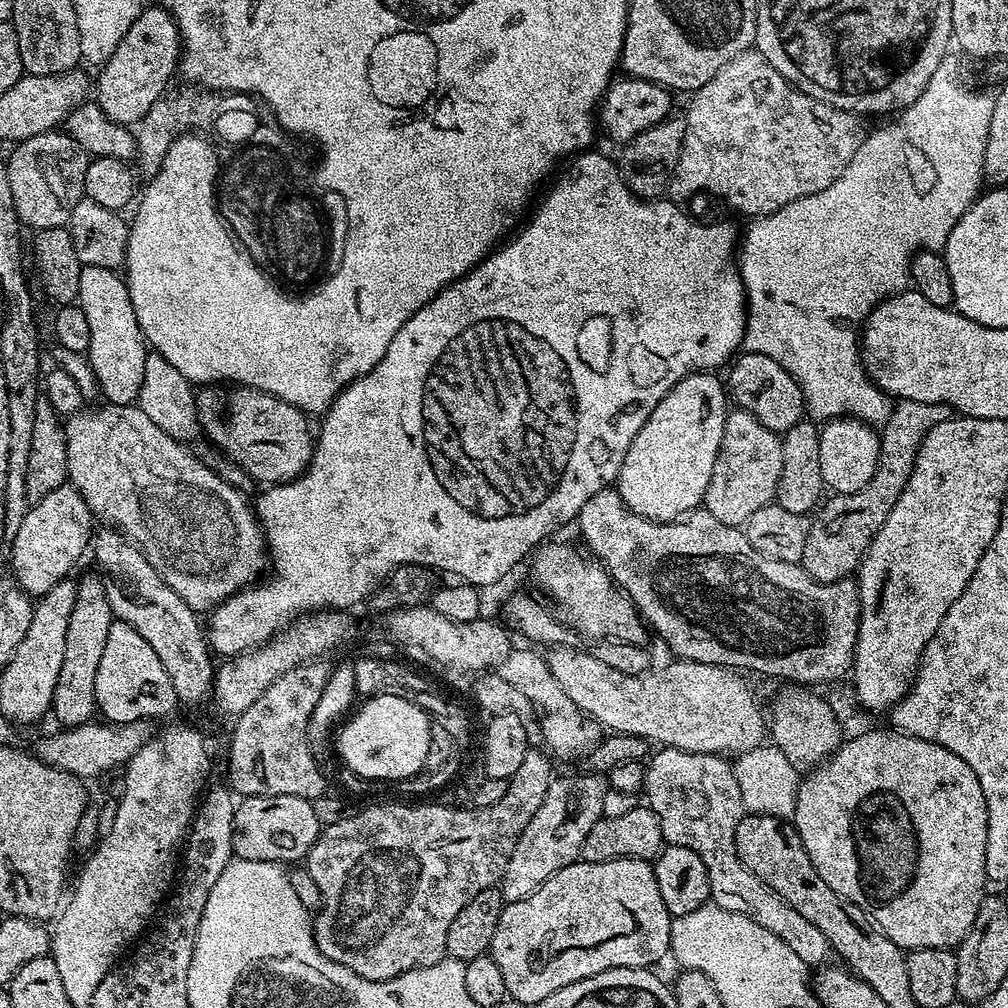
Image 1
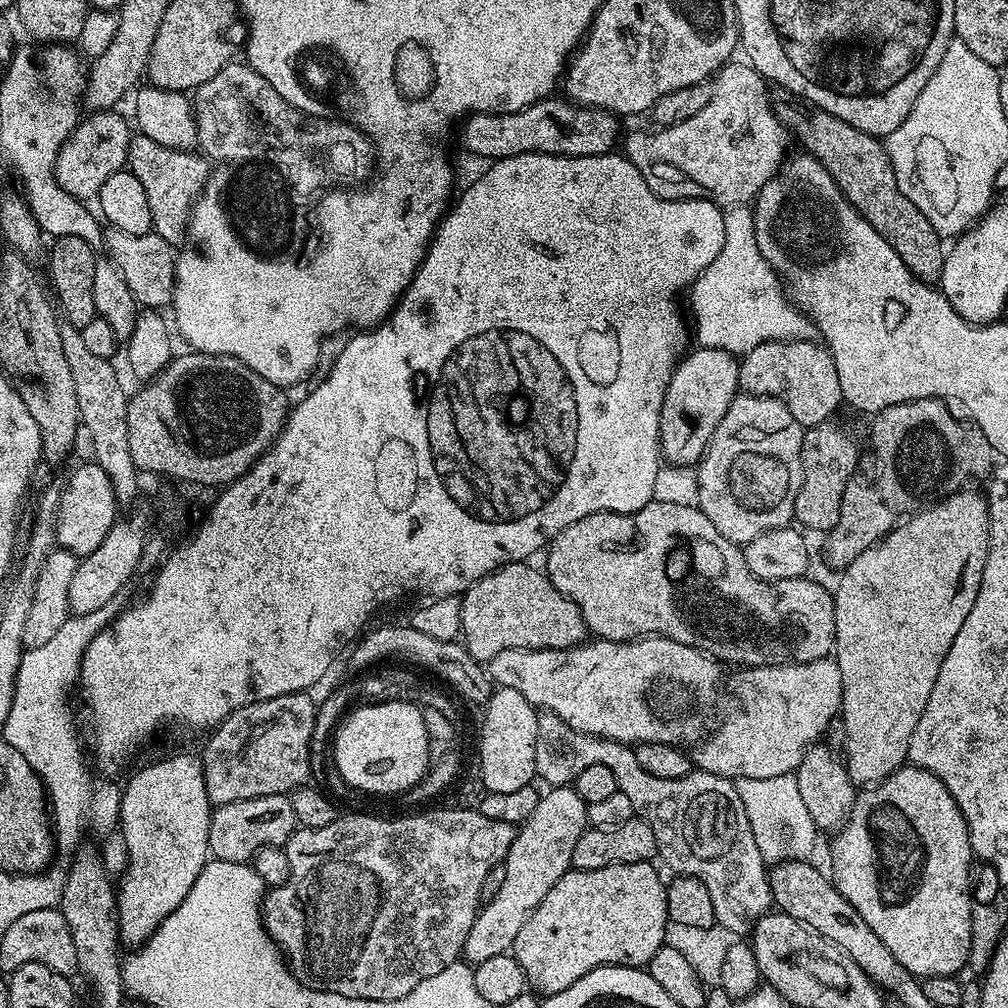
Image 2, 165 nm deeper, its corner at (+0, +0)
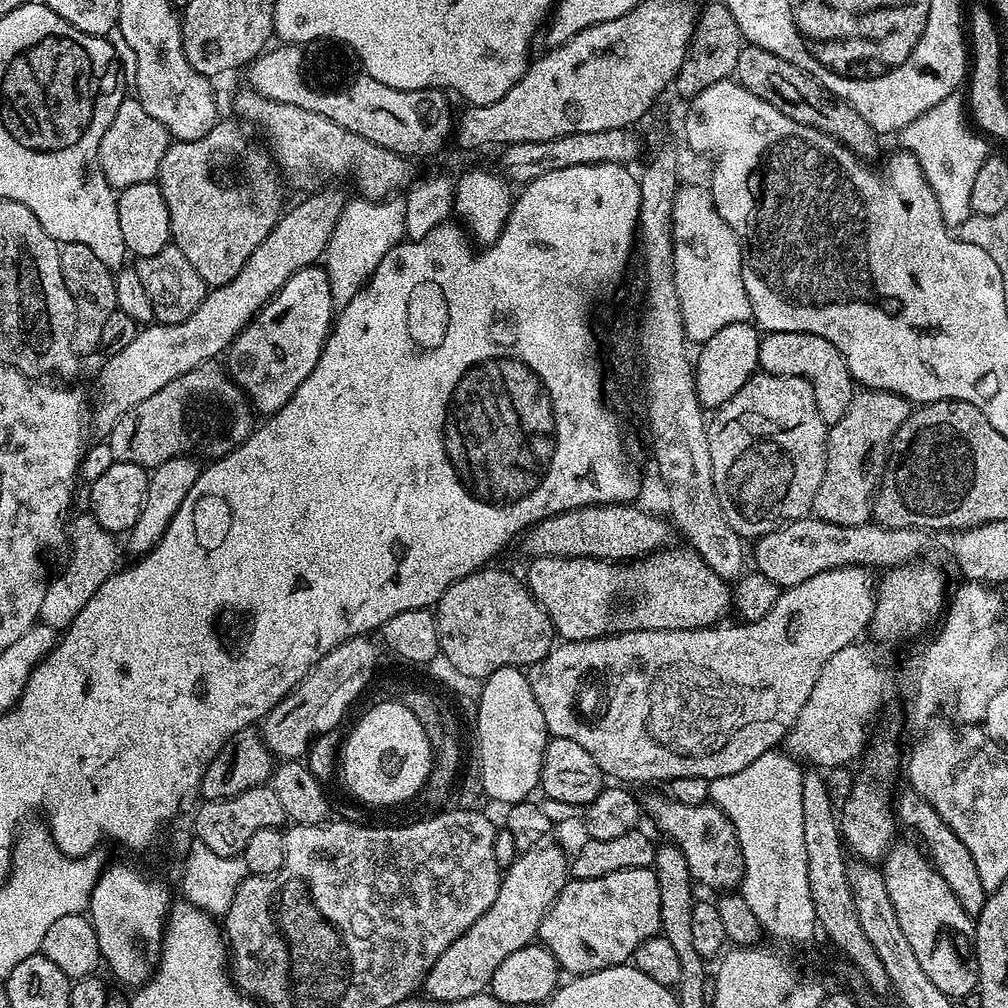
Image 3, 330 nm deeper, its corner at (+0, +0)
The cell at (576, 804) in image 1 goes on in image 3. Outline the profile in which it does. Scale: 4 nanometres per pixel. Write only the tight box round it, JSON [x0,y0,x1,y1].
[422,842,570,1002]

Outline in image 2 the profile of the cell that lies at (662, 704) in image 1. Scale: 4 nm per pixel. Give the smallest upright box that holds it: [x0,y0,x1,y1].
[695,658,842,782]

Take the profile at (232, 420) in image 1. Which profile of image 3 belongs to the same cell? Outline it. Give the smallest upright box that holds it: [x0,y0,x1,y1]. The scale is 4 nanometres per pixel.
[106,362,254,470]

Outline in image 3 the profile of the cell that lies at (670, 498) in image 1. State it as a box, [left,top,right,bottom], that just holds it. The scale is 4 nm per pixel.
[694,322,761,409]

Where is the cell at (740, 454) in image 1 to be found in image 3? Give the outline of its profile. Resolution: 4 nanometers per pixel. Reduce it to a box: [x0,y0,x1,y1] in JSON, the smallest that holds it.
[708,371,829,538]

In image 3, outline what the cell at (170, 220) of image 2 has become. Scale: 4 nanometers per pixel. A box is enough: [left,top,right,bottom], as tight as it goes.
[158,118,285,288]

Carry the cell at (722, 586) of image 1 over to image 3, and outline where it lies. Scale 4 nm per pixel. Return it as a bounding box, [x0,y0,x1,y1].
[526,546,734,641]

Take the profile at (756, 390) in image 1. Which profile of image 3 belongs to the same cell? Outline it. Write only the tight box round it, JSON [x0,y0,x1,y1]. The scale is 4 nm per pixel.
[758,332,854,426]

